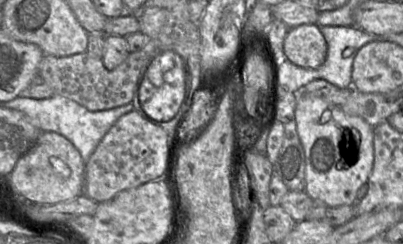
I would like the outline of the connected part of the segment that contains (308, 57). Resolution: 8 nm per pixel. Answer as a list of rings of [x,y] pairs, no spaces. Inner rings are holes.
[[[317,23],[290,28],[283,43],[284,57],[309,69],[319,68],[325,62],[327,50],[326,39]]]

